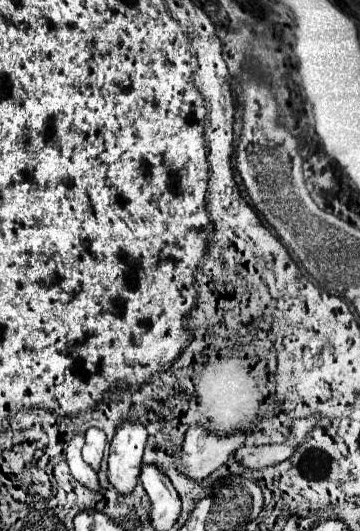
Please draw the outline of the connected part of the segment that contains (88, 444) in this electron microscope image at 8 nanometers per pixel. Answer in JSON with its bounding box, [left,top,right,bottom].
[83,428,107,472]

